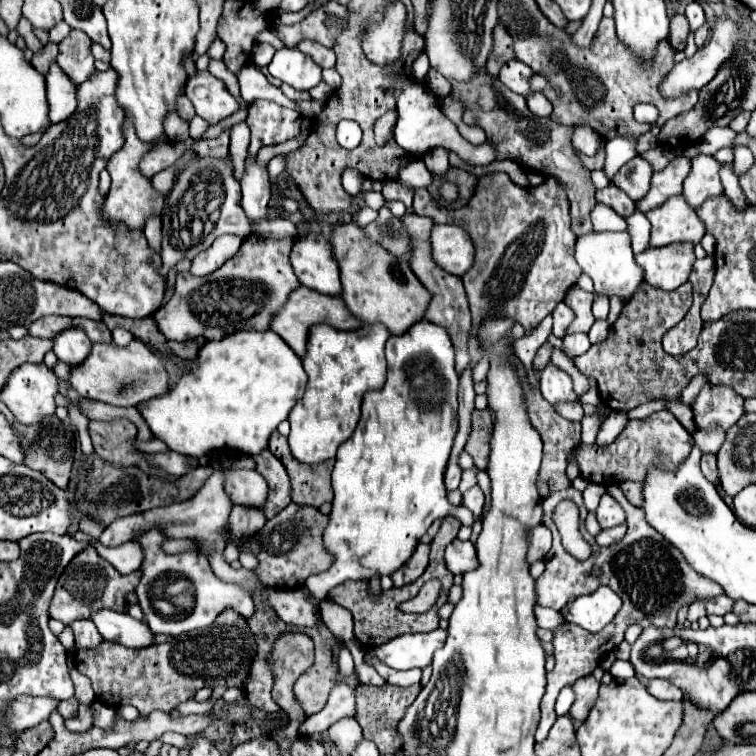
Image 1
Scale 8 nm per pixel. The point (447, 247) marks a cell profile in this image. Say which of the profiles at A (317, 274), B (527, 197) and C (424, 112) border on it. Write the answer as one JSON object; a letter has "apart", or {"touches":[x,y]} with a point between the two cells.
{"A":"apart","B":{"touches":[470,239]},"C":"apart"}

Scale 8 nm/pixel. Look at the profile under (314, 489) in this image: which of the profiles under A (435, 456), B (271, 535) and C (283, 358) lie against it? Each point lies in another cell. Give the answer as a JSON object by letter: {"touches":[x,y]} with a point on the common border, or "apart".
{"A":{"touches":[331,481]},"B":{"touches":[304,505]},"C":{"touches":[268,438]}}

